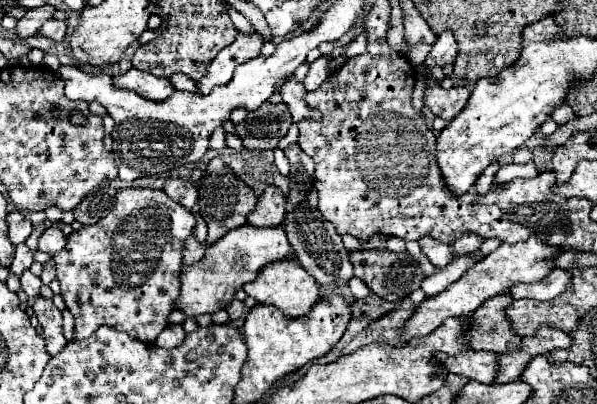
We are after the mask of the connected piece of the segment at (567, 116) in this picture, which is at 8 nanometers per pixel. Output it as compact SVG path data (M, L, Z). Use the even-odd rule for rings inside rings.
M563 104L559 108L556 108L553 111L552 118L558 125L563 125L568 121L574 119L576 116L572 110L572 108L567 105Z

